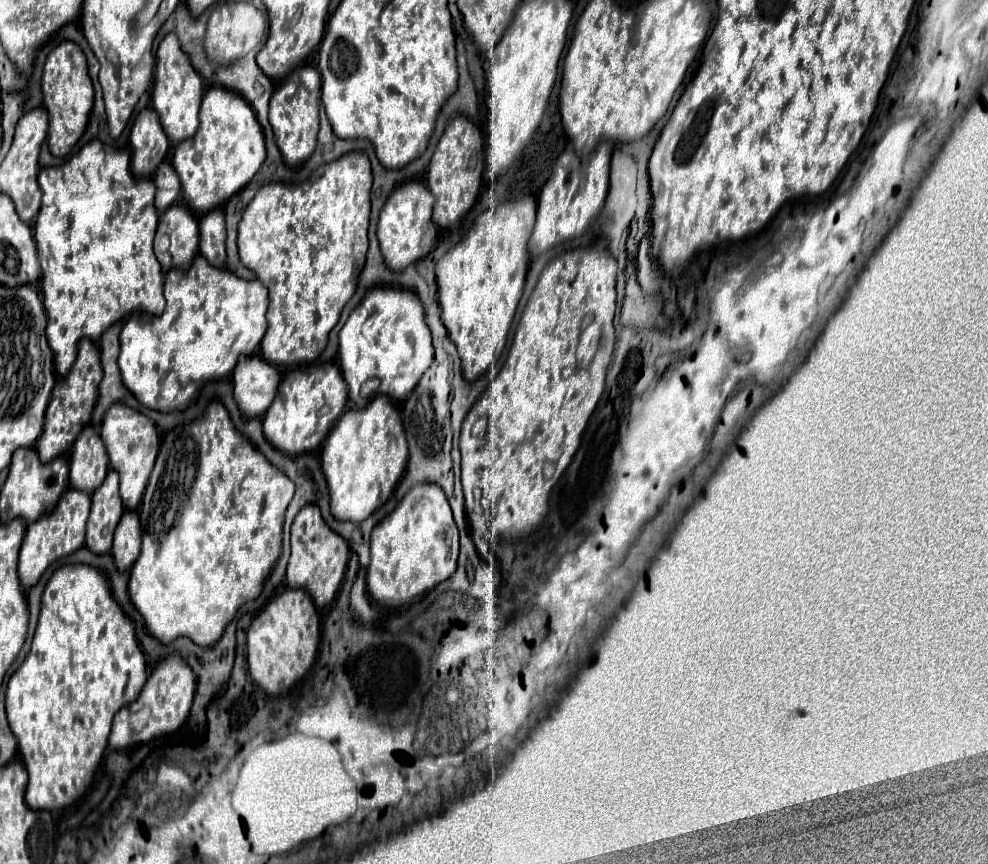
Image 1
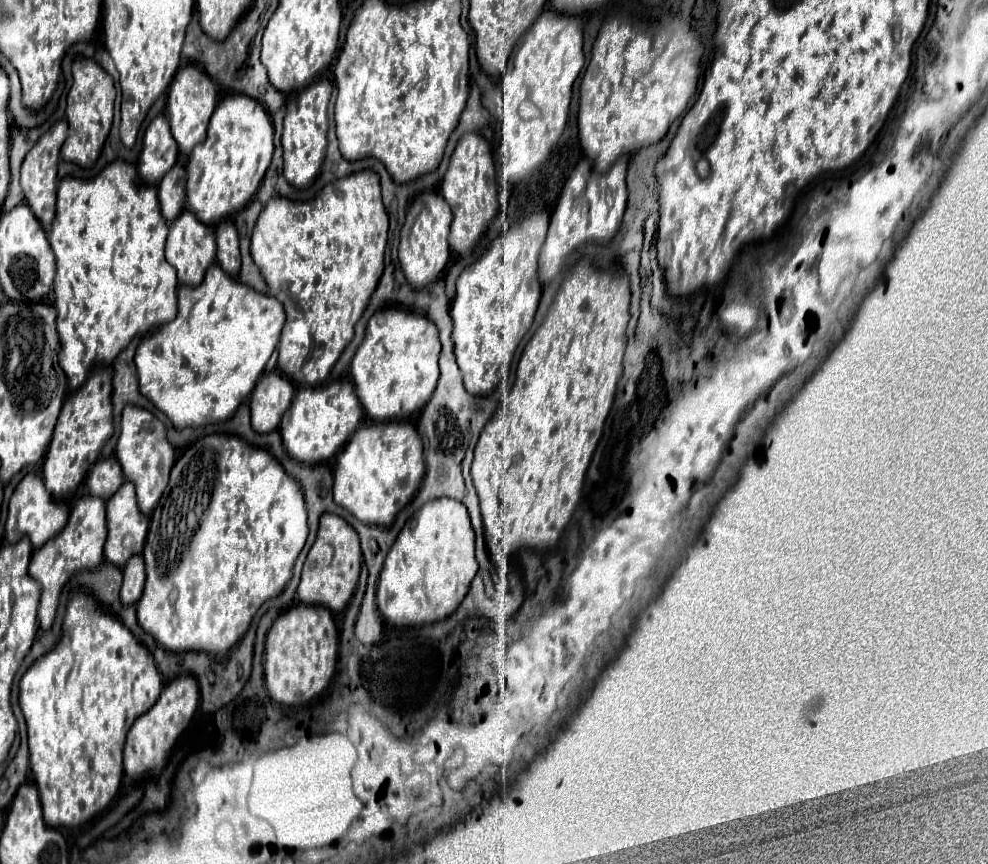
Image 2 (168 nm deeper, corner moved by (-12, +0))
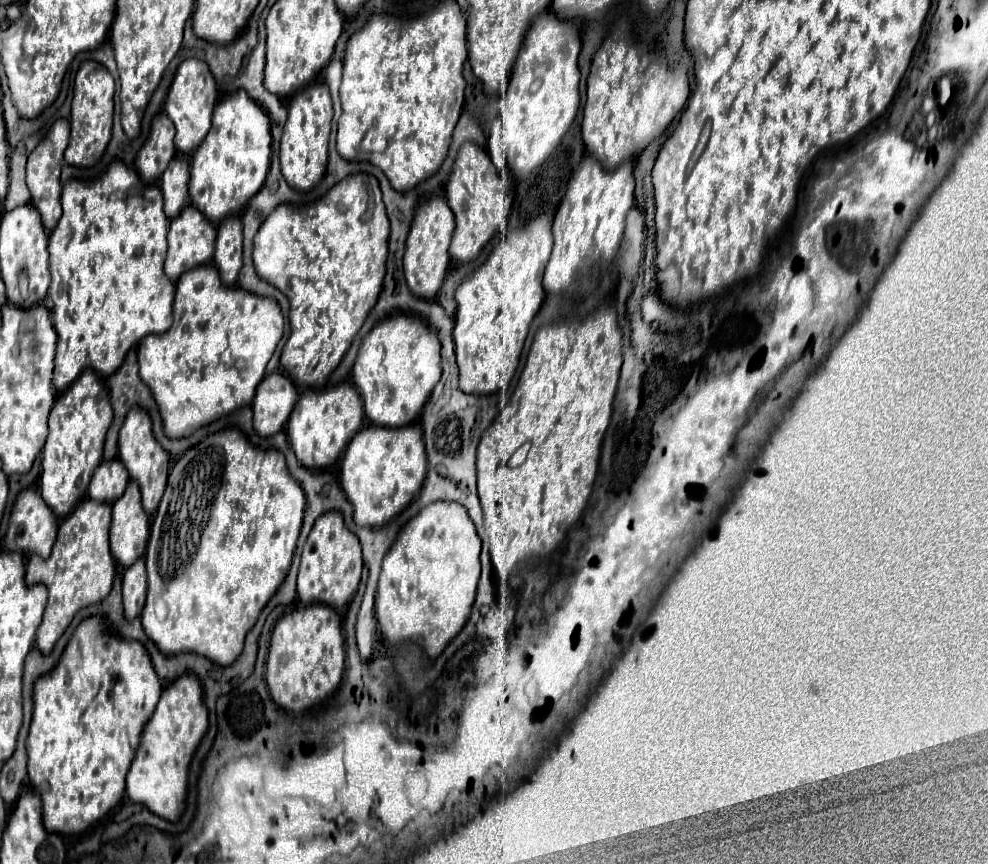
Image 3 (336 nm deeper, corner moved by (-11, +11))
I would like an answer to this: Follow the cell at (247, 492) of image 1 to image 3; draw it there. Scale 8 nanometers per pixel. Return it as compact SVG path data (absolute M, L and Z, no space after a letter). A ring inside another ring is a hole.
M228 428L224 432L216 432L216 434L208 436L198 446L190 448L180 460L176 460L172 466L172 472L168 476L168 488L164 492L164 500L160 502L156 516L152 518L150 540L148 540L146 556L144 556L146 570L148 570L148 598L146 598L146 606L142 610L142 626L144 626L144 632L148 634L148 638L152 638L152 642L158 646L158 650L166 656L174 656L180 652L194 652L198 656L210 658L212 662L216 662L220 666L232 664L240 656L240 652L244 648L244 638L256 624L262 608L268 604L268 600L280 588L280 584L284 582L284 578L290 570L294 548L296 548L298 534L302 528L304 508L306 508L304 492L302 492L300 484L296 484L296 480L290 476L284 456L280 452L276 452L274 448L260 450L260 448L252 446L238 428Z

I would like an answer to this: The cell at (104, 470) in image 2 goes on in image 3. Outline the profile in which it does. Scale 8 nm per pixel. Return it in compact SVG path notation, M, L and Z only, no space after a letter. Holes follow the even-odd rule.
M120 460L102 462L92 476L92 484L88 488L88 498L96 500L96 502L112 504L114 500L118 500L124 494L128 482L130 482L128 470L124 468L124 464Z

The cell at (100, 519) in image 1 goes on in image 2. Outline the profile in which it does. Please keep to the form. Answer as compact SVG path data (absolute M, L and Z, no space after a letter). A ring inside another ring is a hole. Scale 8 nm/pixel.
M125 481L107 501L105 561L123 567L131 555L143 551L149 519L139 511L133 483Z

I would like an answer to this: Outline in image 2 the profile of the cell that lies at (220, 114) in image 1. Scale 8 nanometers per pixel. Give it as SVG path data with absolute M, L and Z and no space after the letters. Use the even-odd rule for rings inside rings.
M227 95L223 101L219 101L207 129L205 141L201 141L189 157L187 165L187 201L195 215L203 221L209 223L211 227L219 223L221 219L241 211L255 195L257 187L261 185L261 179L271 165L273 157L273 125L269 119L269 113L261 103L247 95Z

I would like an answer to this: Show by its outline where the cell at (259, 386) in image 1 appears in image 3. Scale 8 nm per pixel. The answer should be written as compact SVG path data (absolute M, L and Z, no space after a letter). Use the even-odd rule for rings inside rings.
M278 372L266 376L256 390L256 400L252 402L254 430L262 438L278 434L284 430L296 402L298 388L288 376Z

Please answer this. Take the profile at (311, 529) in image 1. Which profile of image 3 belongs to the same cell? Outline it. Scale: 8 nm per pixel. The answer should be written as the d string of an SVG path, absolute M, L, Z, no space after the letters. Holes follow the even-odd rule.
M326 512L324 516L320 516L320 520L316 520L302 550L302 562L298 572L300 604L328 604L332 608L346 606L358 590L362 566L364 562L358 536L344 526L344 518L340 516L340 512Z

